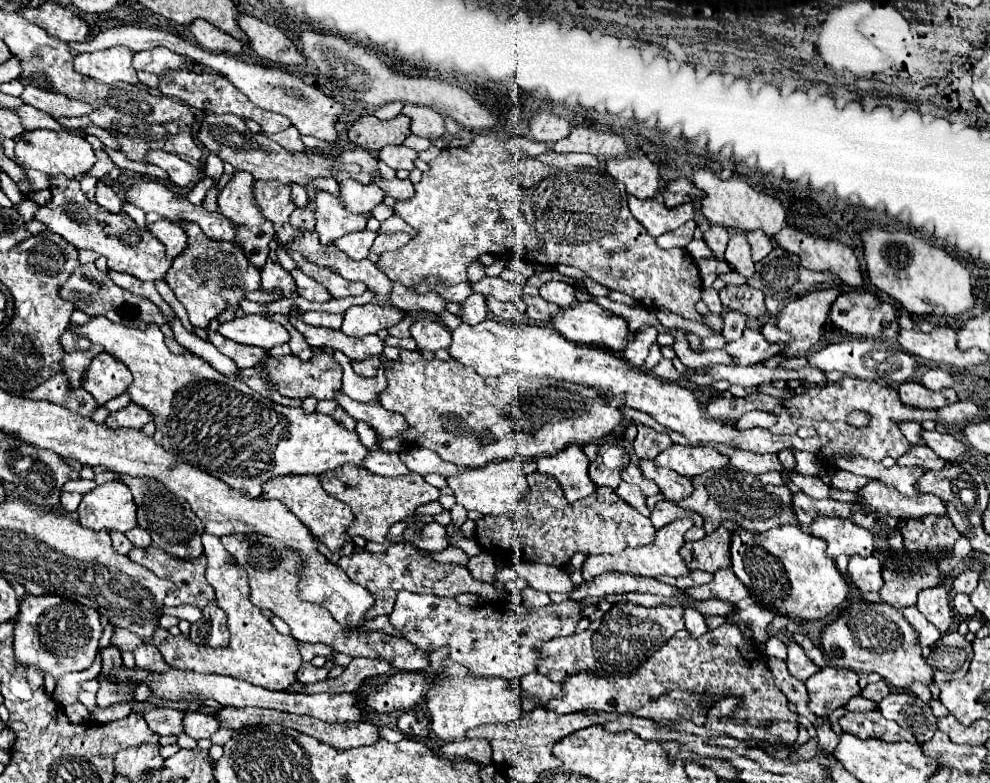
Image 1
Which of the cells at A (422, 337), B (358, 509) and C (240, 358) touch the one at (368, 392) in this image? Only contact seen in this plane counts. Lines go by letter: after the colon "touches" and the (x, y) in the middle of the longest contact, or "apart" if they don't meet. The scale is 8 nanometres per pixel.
A: apart
B: apart
C: apart

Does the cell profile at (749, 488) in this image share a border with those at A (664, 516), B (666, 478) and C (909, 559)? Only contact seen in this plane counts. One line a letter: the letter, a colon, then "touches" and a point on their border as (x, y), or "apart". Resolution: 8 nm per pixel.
A: touches (692, 510)
B: touches (689, 493)
C: apart

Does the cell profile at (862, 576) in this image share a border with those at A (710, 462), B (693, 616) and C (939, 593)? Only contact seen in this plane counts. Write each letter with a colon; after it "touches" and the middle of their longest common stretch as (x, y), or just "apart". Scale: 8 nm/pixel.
A: apart
B: apart
C: apart

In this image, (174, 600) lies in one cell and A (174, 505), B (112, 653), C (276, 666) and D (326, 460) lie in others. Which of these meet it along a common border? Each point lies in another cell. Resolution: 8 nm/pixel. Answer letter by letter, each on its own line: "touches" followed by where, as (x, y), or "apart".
A: touches (165, 551)
B: apart
C: touches (210, 584)
D: apart

